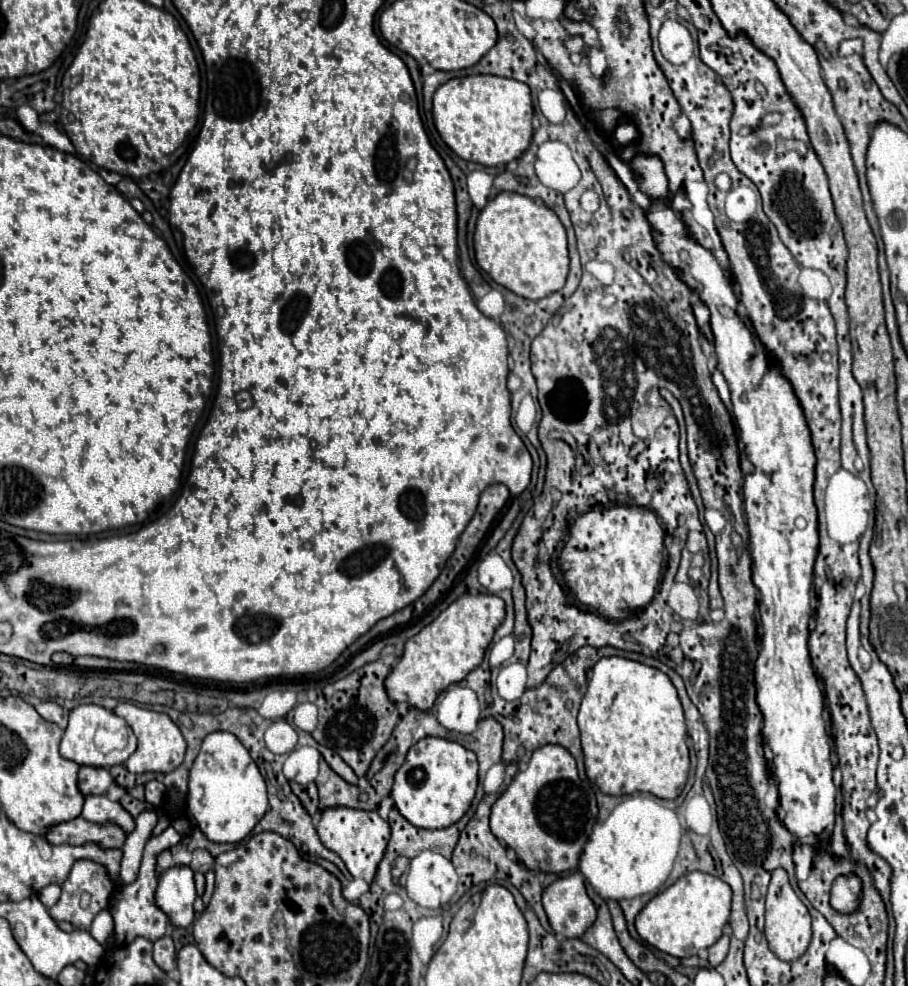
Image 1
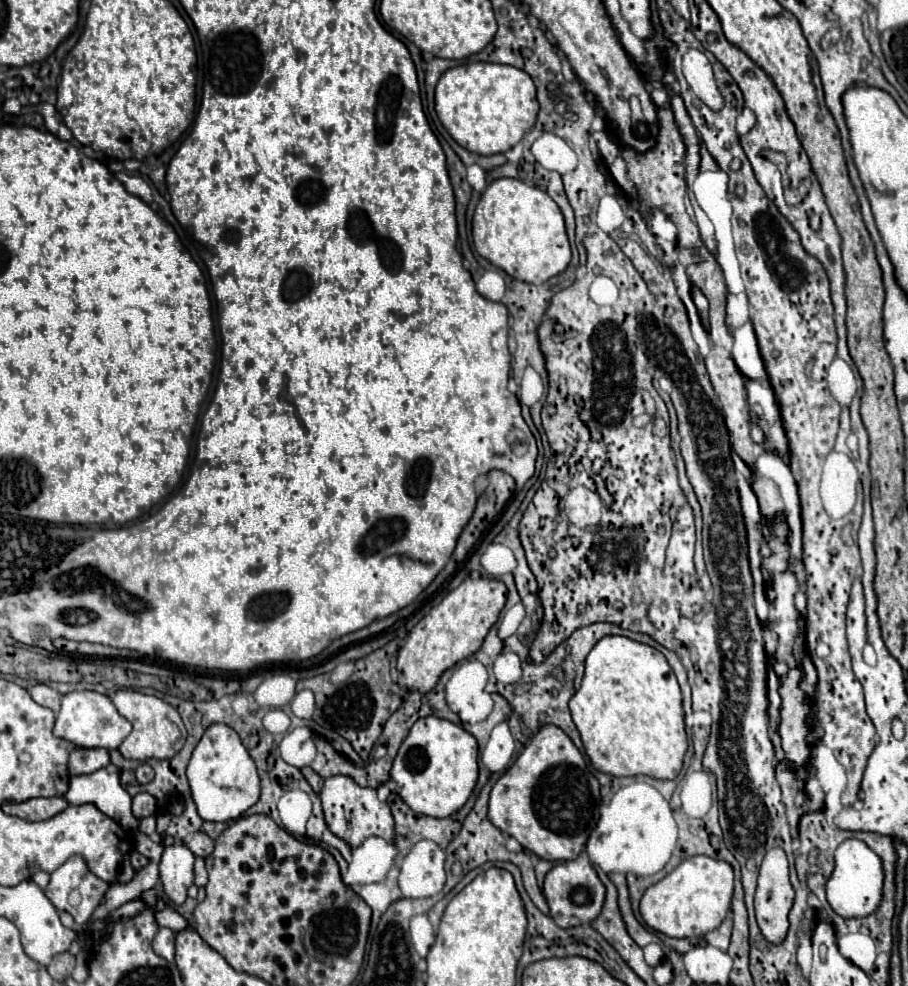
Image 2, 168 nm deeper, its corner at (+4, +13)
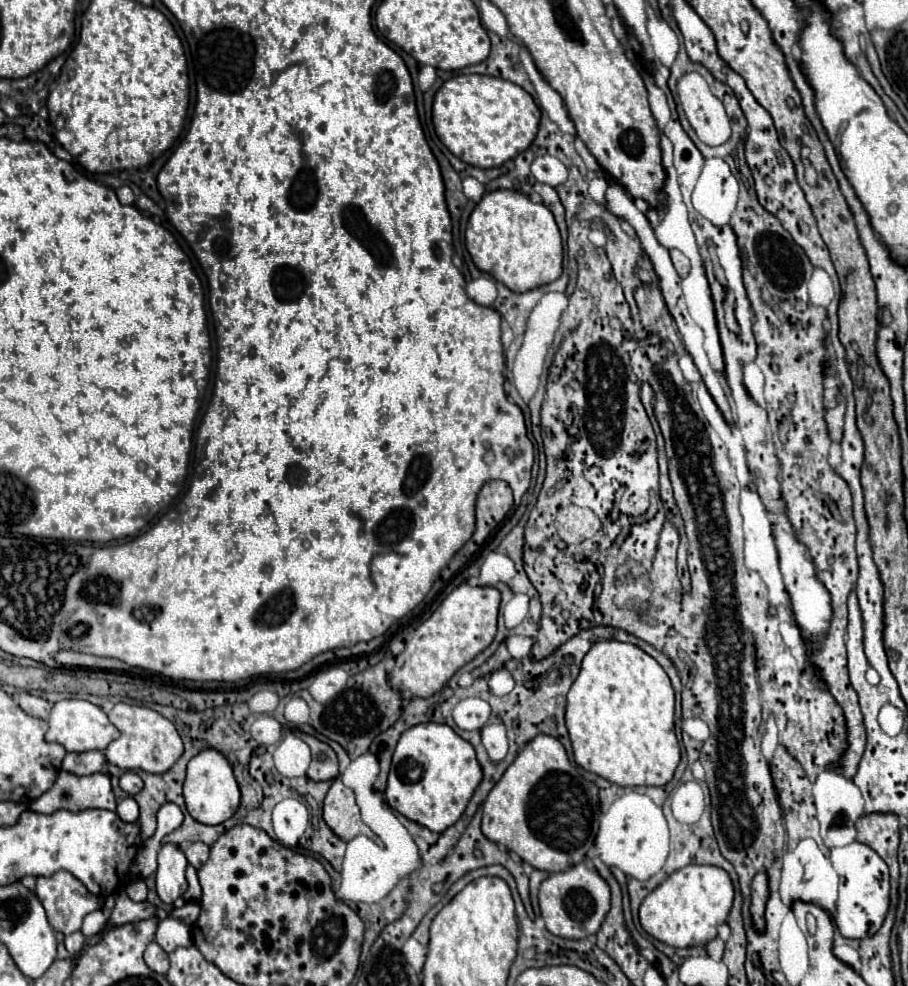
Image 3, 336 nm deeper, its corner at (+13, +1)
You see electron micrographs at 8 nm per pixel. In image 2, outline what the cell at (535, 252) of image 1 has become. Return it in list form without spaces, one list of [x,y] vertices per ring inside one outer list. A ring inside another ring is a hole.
[[[496,179],[486,187],[474,211],[472,239],[478,255],[510,277],[534,285],[542,285],[562,273],[572,257],[558,205],[546,191],[530,187],[520,179]]]

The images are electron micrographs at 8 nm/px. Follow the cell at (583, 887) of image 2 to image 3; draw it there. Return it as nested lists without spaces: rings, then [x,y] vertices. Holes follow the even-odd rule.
[[[577,863],[563,873],[549,875],[541,883],[539,907],[549,933],[563,939],[585,939],[599,931],[611,907],[611,889],[597,869],[589,869],[585,863]]]

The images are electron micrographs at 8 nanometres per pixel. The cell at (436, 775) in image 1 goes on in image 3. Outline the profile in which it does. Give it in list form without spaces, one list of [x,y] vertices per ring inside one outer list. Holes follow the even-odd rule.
[[[421,723],[407,729],[397,743],[385,797],[391,809],[431,831],[441,833],[463,815],[481,779],[483,769],[469,741],[461,739],[449,725]]]

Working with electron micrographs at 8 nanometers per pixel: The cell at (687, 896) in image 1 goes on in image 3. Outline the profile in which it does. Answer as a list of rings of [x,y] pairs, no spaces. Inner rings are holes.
[[[687,865],[679,871],[675,871],[669,879],[665,879],[655,891],[651,891],[645,897],[645,901],[639,907],[639,919],[641,919],[643,929],[651,937],[655,937],[671,947],[691,947],[697,943],[705,945],[717,937],[717,925],[725,923],[725,919],[731,911],[731,905],[733,905],[733,883],[731,883],[727,871],[723,871],[721,867],[715,867],[715,865]]]

